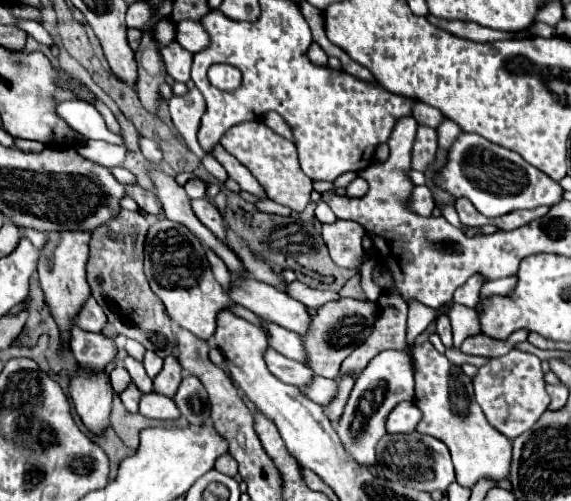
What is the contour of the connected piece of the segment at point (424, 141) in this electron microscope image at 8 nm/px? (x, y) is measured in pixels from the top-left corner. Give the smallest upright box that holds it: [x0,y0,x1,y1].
[411,125,437,171]

